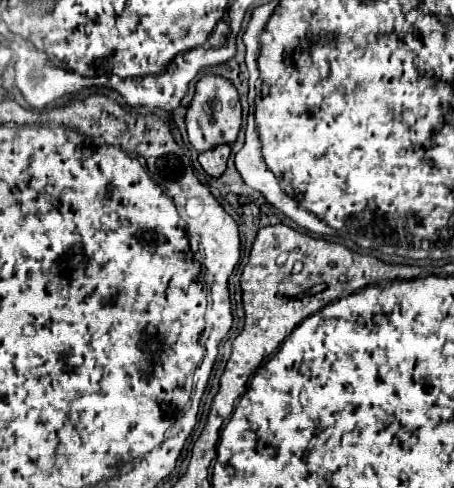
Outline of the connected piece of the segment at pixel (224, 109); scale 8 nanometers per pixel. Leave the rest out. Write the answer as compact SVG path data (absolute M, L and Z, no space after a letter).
M205 75L201 81L197 81L195 95L185 115L185 125L187 125L189 143L197 151L205 151L221 143L233 143L241 127L241 103L235 85L219 75Z

